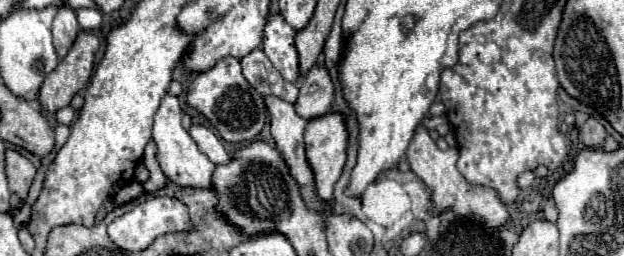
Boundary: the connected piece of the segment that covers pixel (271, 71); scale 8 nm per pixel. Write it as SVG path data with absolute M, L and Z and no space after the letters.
M255 49L249 55L245 55L241 59L241 69L249 85L257 89L261 95L277 95L289 103L295 103L299 95L297 85L287 83L261 49Z

